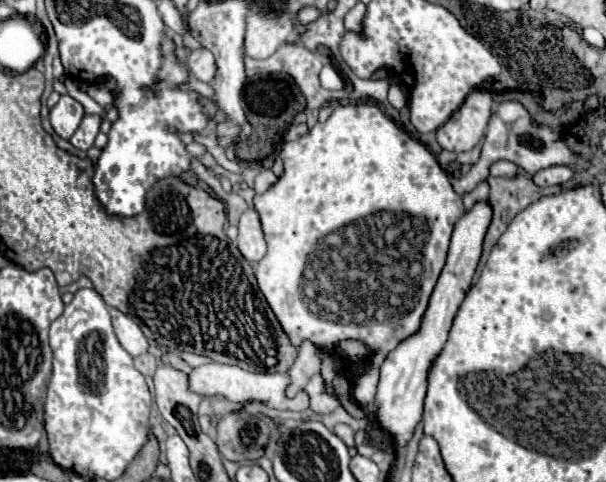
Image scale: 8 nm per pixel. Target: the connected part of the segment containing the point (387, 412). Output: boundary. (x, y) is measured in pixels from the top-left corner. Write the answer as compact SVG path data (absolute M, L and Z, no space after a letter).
M480 201L456 223L454 233L452 233L450 251L448 251L448 261L446 261L446 265L438 277L438 283L432 291L432 297L428 301L428 309L424 311L420 329L412 337L406 337L404 341L400 341L400 345L386 355L386 359L382 363L384 369L380 367L380 383L378 383L378 393L376 393L376 401L372 407L372 419L376 419L378 425L392 435L392 439L400 451L406 449L408 441L412 439L414 427L422 419L424 393L428 389L428 369L432 369L432 361L440 355L440 351L448 339L448 331L456 317L456 311L460 309L460 305L470 289L478 259L482 253L482 239L486 235L490 221L492 221L492 209L486 201Z

